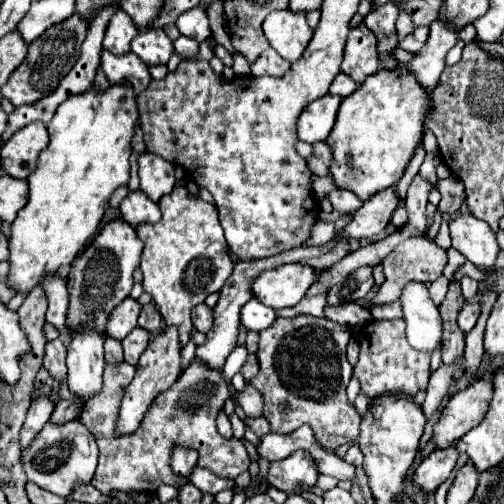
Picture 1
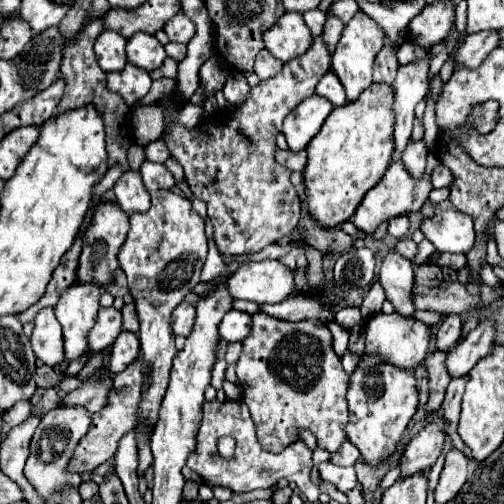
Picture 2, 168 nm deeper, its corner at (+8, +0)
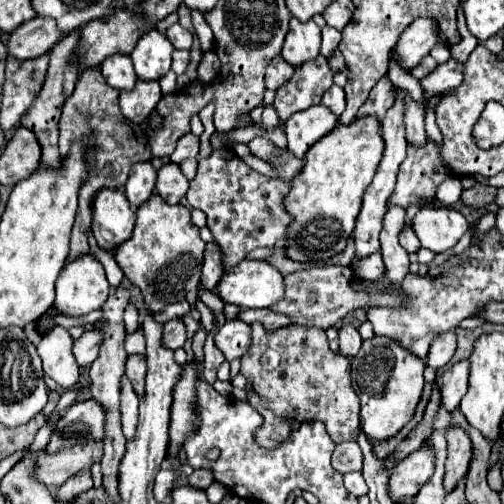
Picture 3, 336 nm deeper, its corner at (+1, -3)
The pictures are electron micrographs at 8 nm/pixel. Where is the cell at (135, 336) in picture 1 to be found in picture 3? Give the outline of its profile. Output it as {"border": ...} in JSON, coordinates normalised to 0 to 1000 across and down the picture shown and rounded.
{"border":[[[256,704],[252,720],[248,720],[248,744],[256,748],[256,756],[264,760],[264,772],[276,788],[284,788],[284,772],[288,772],[288,704]]]}

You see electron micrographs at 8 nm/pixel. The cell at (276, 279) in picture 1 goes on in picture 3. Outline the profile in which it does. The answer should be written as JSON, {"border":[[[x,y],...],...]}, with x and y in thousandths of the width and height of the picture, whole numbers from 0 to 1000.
{"border":[[[486,514],[438,550],[431,577],[446,601],[482,613],[538,609],[565,589],[562,554],[554,534],[538,522]]]}

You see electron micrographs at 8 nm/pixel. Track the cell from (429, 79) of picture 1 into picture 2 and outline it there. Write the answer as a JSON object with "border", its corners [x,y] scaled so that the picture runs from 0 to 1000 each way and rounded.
{"border":[[[853,107],[845,119],[794,131],[786,159],[778,163],[782,179],[782,306],[778,313],[794,313],[794,306],[806,294],[806,282],[817,266],[817,242],[821,242],[821,210],[841,194],[849,179],[849,127]]]}

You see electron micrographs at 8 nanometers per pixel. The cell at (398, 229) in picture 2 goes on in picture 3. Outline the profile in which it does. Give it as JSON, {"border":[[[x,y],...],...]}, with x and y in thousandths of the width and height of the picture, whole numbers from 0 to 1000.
{"border":[[[804,446],[800,450],[800,458],[792,462],[792,478],[796,478],[796,486],[812,498],[812,502],[819,502],[819,498],[827,498],[835,486],[831,486],[831,474],[827,474],[827,466],[819,462],[819,450],[815,446]]]}

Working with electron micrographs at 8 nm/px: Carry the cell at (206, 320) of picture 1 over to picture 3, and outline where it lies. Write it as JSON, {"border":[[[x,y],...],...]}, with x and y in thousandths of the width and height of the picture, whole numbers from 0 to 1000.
{"border":[[[347,629],[339,637],[327,641],[327,685],[335,692],[351,692],[363,688],[371,677],[371,649],[363,641],[363,633]]]}

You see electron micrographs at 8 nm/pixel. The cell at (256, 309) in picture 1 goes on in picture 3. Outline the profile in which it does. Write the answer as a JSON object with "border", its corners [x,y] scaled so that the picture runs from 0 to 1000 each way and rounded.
{"border":[[[450,637],[427,665],[427,685],[438,692],[450,716],[482,708],[498,685],[498,645],[486,637]]]}

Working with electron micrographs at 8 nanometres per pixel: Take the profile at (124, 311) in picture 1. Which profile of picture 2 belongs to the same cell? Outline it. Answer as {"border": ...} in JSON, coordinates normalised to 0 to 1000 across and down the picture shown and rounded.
{"border":[[[198,611],[190,647],[175,659],[175,690],[179,698],[194,698],[206,694],[210,687],[218,687],[234,663],[242,659],[242,627],[238,615],[230,611]]]}

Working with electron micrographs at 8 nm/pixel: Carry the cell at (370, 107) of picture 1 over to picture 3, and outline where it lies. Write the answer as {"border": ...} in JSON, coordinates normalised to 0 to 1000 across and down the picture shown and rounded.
{"border":[[[716,232],[704,236],[692,248],[669,248],[641,280],[629,280],[605,312],[605,331],[601,339],[581,355],[577,363],[577,383],[569,387],[569,419],[581,427],[581,442],[573,454],[573,490],[569,506],[585,518],[645,518],[657,514],[661,506],[677,502],[685,494],[685,482],[692,466],[704,454],[708,427],[716,419],[716,399],[724,379],[732,375],[744,339],[760,315],[764,284],[756,268],[756,244],[748,232]]]}

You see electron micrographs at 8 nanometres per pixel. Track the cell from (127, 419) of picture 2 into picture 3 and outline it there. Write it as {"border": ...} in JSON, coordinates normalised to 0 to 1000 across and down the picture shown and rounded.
{"border":[[[188,871],[173,883],[149,883],[149,891],[121,891],[109,903],[81,899],[73,911],[73,950],[93,966],[117,966],[137,946],[165,931],[181,931],[204,907],[204,875]]]}

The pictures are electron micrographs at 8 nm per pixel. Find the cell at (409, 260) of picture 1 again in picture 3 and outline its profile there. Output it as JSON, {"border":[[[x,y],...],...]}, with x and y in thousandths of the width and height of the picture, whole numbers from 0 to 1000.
{"border":[[[685,641],[685,645],[673,653],[673,681],[677,681],[673,700],[677,700],[677,704],[696,704],[696,708],[700,708],[700,704],[716,692],[720,673],[716,673],[708,649]]]}

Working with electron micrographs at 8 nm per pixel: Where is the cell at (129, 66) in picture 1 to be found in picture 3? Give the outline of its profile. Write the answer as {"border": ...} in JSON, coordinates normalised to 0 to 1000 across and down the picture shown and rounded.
{"border":[[[272,161],[268,177],[240,181],[236,204],[240,220],[256,240],[284,244],[296,224],[308,216],[315,196],[323,192],[315,161]]]}

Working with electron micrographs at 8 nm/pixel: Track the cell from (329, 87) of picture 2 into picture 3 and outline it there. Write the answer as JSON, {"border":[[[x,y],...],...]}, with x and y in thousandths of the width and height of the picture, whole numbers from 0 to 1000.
{"border":[[[657,169],[657,173],[641,185],[637,204],[641,204],[645,212],[653,212],[653,216],[673,232],[673,228],[681,224],[681,216],[685,216],[685,185],[681,185],[681,173]]]}

